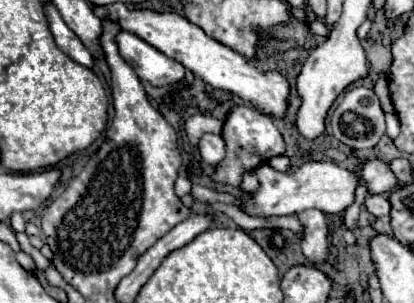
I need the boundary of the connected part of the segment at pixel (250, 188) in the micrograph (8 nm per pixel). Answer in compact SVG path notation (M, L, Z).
M256 170L244 172L244 176L242 176L242 184L240 184L240 190L252 194L252 192L258 190L258 186L260 186L260 182L258 182L258 178L256 178Z

